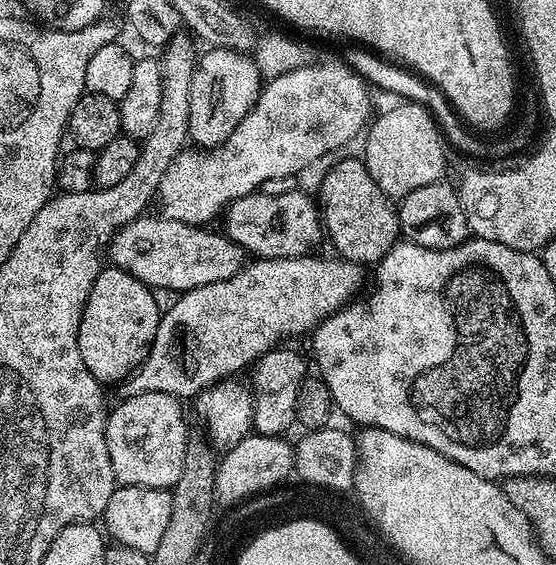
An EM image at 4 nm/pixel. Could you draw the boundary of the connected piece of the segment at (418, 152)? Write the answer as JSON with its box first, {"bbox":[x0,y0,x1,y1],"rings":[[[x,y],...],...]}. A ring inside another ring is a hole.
{"bbox":[361,100,448,200],"rings":[[[404,100],[397,105],[400,106],[389,107],[368,125],[361,151],[369,176],[373,176],[377,188],[392,200],[417,192],[417,188],[425,188],[425,184],[440,181],[444,177],[448,154],[441,131],[426,106]]]}

